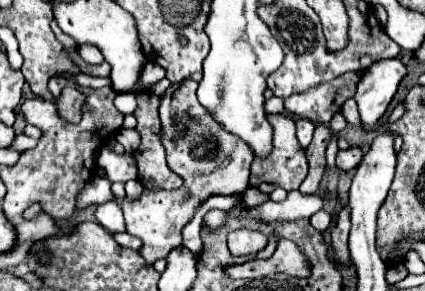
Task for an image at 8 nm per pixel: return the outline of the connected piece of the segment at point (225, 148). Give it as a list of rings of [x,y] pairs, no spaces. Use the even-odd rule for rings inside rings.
[[[182,81],[178,85],[170,85],[166,93],[160,97],[160,121],[162,121],[162,145],[166,149],[166,161],[174,173],[184,179],[184,185],[176,191],[166,189],[150,189],[144,187],[138,199],[122,199],[122,211],[126,217],[126,229],[130,235],[140,237],[144,241],[142,257],[154,263],[158,259],[168,257],[168,253],[182,245],[182,229],[192,221],[194,211],[202,201],[210,195],[232,195],[242,193],[248,187],[250,163],[254,153],[248,143],[224,131],[224,127],[212,121],[210,113],[196,99],[196,81]],[[198,143],[216,144],[213,158],[202,160],[190,157],[190,145]]]

